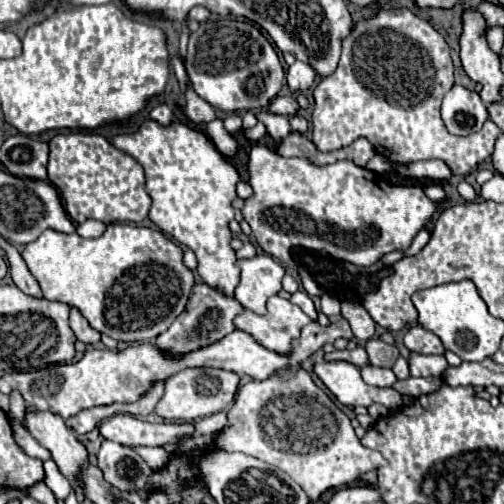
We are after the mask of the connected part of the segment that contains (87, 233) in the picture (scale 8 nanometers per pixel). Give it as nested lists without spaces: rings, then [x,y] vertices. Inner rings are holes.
[[[86,220],[84,224],[78,224],[78,234],[84,238],[90,238],[90,236],[98,238],[104,230],[106,230],[106,224],[98,220]]]

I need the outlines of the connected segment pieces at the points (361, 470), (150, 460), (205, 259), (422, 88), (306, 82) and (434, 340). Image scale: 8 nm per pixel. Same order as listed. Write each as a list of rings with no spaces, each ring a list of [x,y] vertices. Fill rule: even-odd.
[[[302,368],[292,378],[274,374],[262,382],[250,380],[244,384],[228,410],[228,422],[218,432],[214,446],[278,466],[302,486],[310,500],[318,500],[330,488],[354,484],[368,470],[386,464],[382,454],[360,444],[350,418]]]
[[[138,446],[138,448],[134,448],[142,458],[144,458],[144,462],[146,464],[150,464],[152,466],[152,470],[158,470],[162,464],[166,464],[168,462],[168,458],[170,458],[170,452],[166,452],[164,448],[148,448],[148,446]]]
[[[146,120],[138,132],[120,134],[112,144],[144,166],[146,192],[152,198],[150,220],[178,244],[192,248],[202,280],[232,298],[240,280],[236,254],[230,248],[232,232],[228,228],[228,222],[234,218],[232,200],[236,198],[236,182],[240,180],[236,168],[204,134],[180,122],[160,126],[154,120]]]
[[[390,8],[378,10],[376,16],[360,20],[354,24],[350,36],[342,40],[342,58],[334,74],[324,76],[314,88],[314,114],[312,114],[312,142],[322,150],[338,150],[350,146],[356,138],[368,138],[378,154],[390,158],[400,158],[396,162],[416,162],[416,160],[444,160],[452,174],[466,176],[476,168],[484,158],[494,150],[494,142],[500,134],[500,128],[490,119],[486,120],[478,134],[470,136],[452,136],[442,118],[440,102],[444,94],[454,84],[454,66],[450,60],[450,48],[446,40],[422,18],[412,14],[408,8]]]
[[[296,60],[288,68],[286,80],[288,80],[290,90],[294,90],[294,92],[306,92],[314,84],[314,80],[316,80],[316,70],[310,64]]]
[[[420,324],[408,328],[408,332],[404,334],[404,346],[410,352],[418,352],[418,354],[444,354],[444,346],[440,338],[430,330],[422,328]]]

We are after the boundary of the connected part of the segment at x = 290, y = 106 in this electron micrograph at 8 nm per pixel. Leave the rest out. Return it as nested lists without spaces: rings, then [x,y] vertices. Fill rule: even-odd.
[[[276,96],[268,106],[270,114],[284,114],[284,116],[294,116],[298,114],[298,110],[300,106],[294,100],[294,96]]]

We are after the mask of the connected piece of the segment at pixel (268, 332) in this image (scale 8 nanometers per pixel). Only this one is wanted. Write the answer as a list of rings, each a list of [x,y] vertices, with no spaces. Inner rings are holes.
[[[280,296],[268,300],[268,312],[264,316],[254,314],[252,310],[242,310],[242,314],[234,318],[238,330],[248,332],[258,344],[278,354],[288,354],[292,342],[300,338],[300,330],[310,322],[310,316]]]

